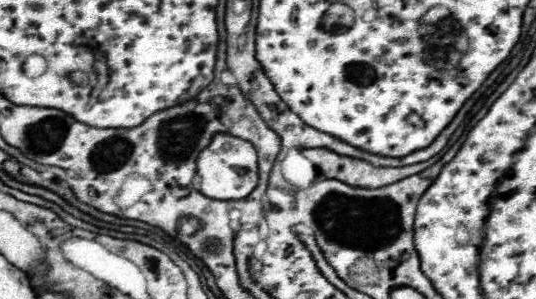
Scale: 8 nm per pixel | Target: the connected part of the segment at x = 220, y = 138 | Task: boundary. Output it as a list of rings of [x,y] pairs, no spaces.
[[[215,133],[209,147],[205,147],[197,157],[197,175],[203,179],[201,193],[211,199],[243,199],[257,185],[257,151],[255,147],[229,133]]]

